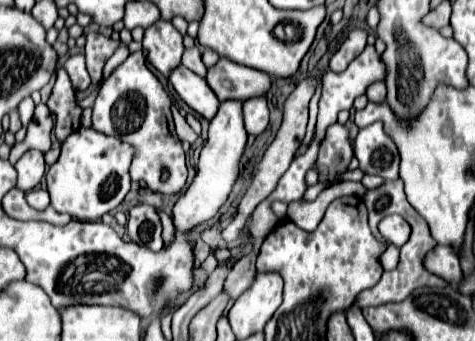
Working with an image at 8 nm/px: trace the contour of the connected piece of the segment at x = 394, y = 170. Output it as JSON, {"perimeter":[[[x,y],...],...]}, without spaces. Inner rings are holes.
{"perimeter":[[[374,122],[362,128],[354,140],[354,154],[360,160],[364,174],[376,174],[384,180],[398,178],[400,156],[390,136],[386,136],[382,122]]]}

